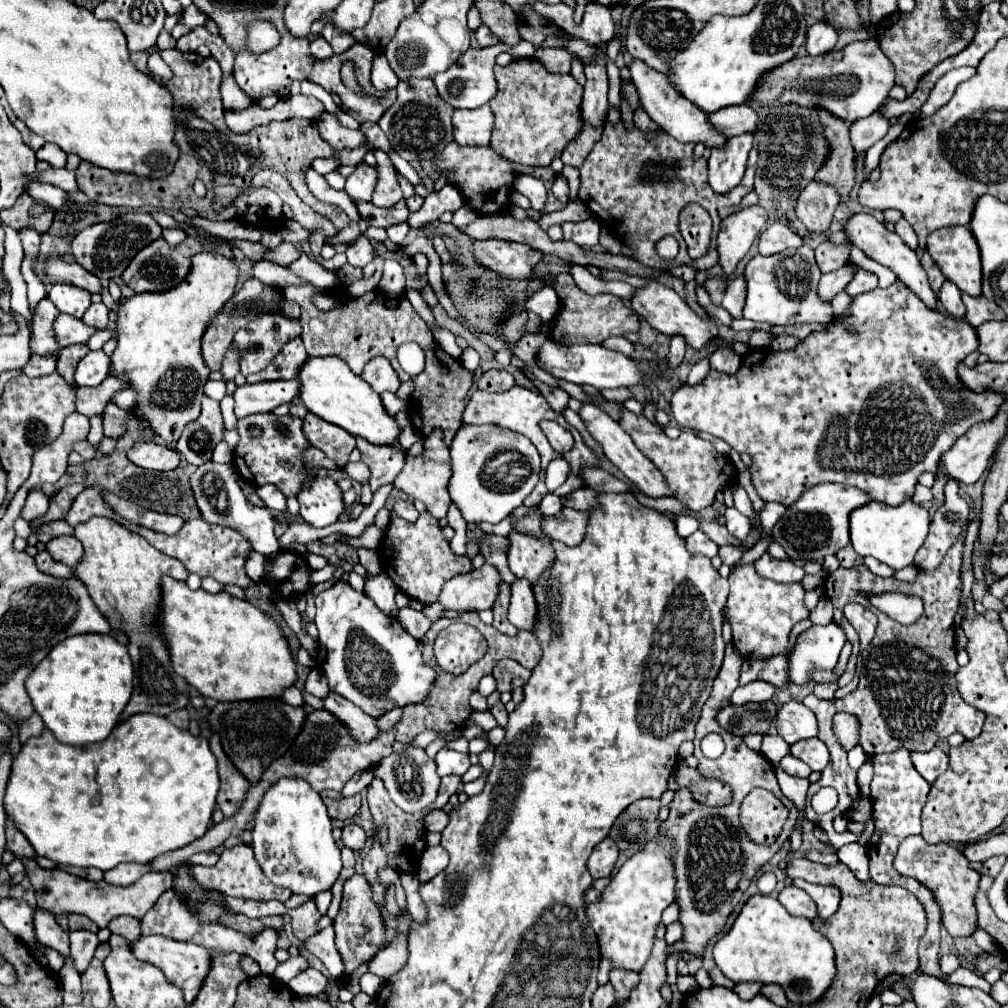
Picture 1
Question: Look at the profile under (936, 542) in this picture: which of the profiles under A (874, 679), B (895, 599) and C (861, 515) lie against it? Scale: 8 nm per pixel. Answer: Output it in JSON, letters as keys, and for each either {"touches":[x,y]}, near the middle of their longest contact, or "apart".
{"A":{"touches":[945,553]},"B":"apart","C":{"touches":[923,543]}}

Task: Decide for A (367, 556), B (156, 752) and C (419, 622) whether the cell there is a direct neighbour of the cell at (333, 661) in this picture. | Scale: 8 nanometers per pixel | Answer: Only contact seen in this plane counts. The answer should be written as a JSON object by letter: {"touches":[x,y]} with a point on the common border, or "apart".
{"A":"apart","B":"apart","C":{"touches":[406,630]}}

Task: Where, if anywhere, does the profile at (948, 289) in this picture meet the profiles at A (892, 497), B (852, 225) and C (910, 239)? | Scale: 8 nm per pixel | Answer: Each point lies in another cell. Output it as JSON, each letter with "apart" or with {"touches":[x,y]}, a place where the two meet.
{"A":{"touches":[956,318]},"B":{"touches":[937,300]},"C":"apart"}

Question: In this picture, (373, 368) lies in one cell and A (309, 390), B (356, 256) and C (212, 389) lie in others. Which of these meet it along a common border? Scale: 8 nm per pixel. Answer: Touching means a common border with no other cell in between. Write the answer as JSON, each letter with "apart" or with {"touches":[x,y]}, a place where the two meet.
{"A":{"touches":[369,385]},"B":"apart","C":"apart"}

